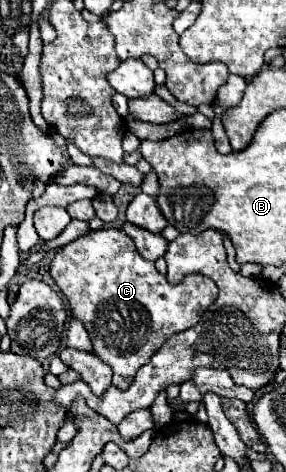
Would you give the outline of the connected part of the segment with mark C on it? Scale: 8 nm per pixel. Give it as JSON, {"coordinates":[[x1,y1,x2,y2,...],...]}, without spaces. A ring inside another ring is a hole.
{"coordinates":[[101,228,101,230,91,230,77,240,65,244,63,248,57,250,49,274,59,286,59,290,67,296,71,304,71,314,83,322,87,328,91,342,93,342,93,352,113,370,113,384,119,386,119,390,127,390,131,386,137,370,145,366,151,356,171,338,171,334,183,332,191,326,195,326,203,312,215,302,217,298,217,286,211,282,211,278,201,276,201,274,187,274,183,282,179,284,169,284,163,274,157,272,155,264,141,258,141,254,135,250,133,240,117,228]]}

